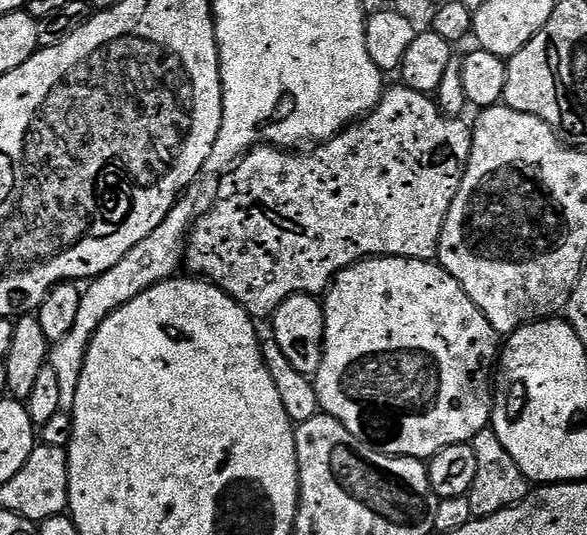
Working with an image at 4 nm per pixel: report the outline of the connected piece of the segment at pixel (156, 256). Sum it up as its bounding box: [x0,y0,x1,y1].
[49,197,201,413]

